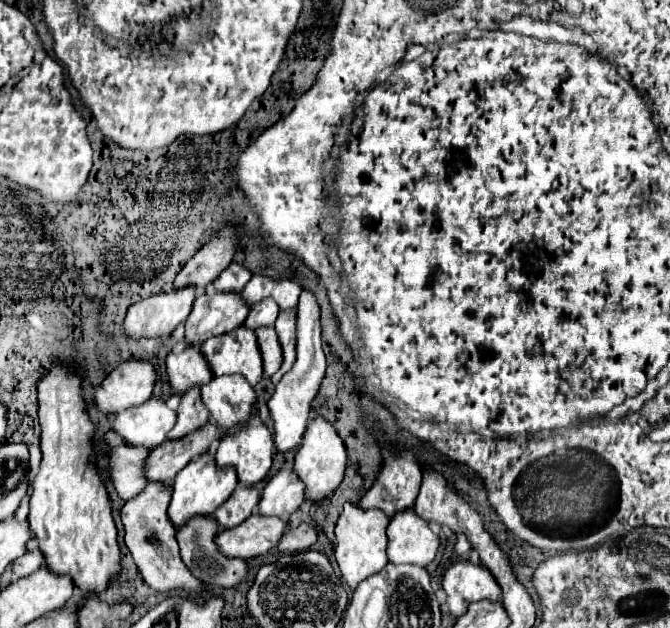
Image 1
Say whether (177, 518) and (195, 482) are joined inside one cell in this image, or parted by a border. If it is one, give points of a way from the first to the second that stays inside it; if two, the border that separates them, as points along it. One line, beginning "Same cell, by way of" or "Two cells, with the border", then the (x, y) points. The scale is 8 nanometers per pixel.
Same cell, by way of (174, 513)

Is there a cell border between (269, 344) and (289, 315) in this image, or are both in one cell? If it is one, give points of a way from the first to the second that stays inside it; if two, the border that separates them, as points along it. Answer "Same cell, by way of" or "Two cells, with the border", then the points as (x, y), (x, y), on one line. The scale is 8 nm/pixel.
Two cells, with the border (271, 378), (281, 368), (283, 362), (282, 345), (280, 344), (280, 339), (278, 338), (278, 333), (276, 332), (275, 326)

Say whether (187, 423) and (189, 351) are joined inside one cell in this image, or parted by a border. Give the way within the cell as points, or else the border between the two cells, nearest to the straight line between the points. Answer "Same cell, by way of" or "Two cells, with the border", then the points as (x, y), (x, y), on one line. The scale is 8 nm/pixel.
Two cells, with the border (181, 396), (184, 395), (184, 392), (186, 392), (188, 388), (194, 387), (195, 385), (200, 385), (201, 387)

